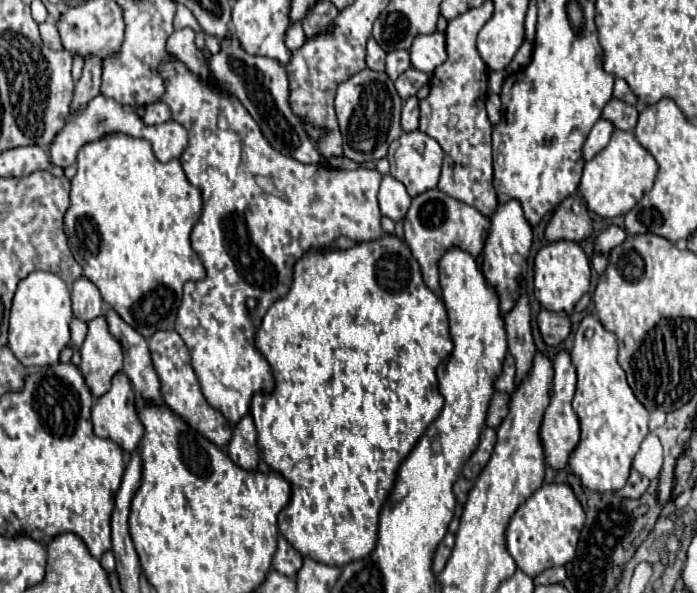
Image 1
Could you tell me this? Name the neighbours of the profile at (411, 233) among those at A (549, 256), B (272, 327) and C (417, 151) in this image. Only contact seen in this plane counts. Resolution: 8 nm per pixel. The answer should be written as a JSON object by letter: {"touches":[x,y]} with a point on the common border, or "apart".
{"A":"apart","B":{"touches":[420,269]},"C":{"touches":[424,192]}}

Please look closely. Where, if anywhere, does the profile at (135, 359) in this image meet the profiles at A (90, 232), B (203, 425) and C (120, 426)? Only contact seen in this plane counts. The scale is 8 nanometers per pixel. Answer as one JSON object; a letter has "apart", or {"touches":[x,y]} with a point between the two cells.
{"A":{"touches":[127,322]},"B":{"touches":[155,371]},"C":{"touches":[130,382]}}

